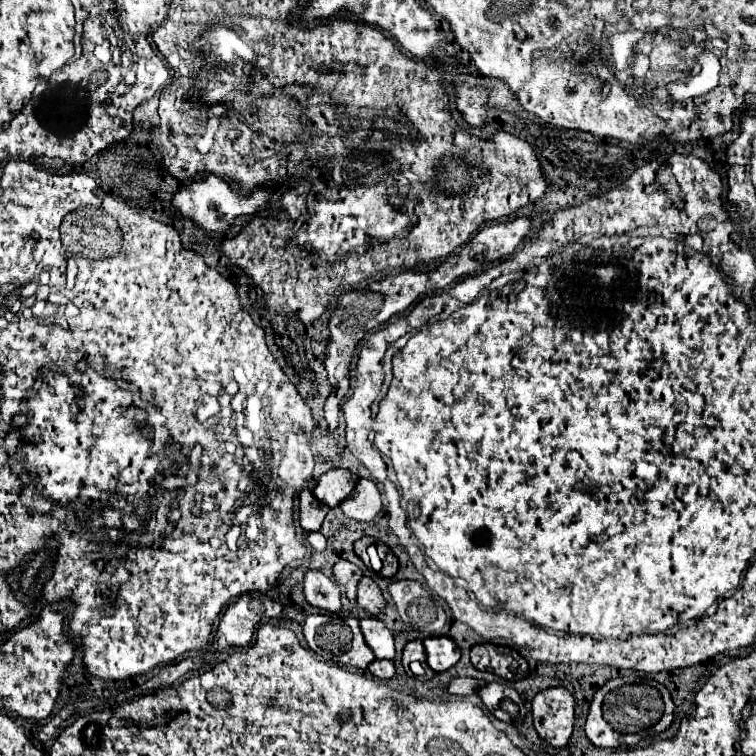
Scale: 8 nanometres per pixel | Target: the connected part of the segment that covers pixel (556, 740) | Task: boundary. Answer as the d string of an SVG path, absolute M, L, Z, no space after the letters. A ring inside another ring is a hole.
M553 687L537 693L531 707L539 737L553 747L565 747L575 721L573 705L573 695L565 687Z

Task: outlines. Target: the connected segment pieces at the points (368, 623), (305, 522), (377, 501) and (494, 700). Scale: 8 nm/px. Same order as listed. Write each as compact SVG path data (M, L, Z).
M363 617L361 631L365 635L367 645L375 653L377 659L395 659L395 645L391 631L377 617Z
M303 489L299 493L299 523L305 531L317 531L329 511L327 505L323 505L321 501L315 499L315 495L309 489Z
M359 479L353 493L339 507L351 519L371 521L381 511L381 493L371 479Z
M489 683L479 691L479 697L489 711L495 711L495 709L499 709L499 703L503 699L503 685L501 683Z

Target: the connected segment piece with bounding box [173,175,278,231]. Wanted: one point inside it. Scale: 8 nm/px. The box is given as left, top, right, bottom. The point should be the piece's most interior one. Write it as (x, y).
(212, 204)

